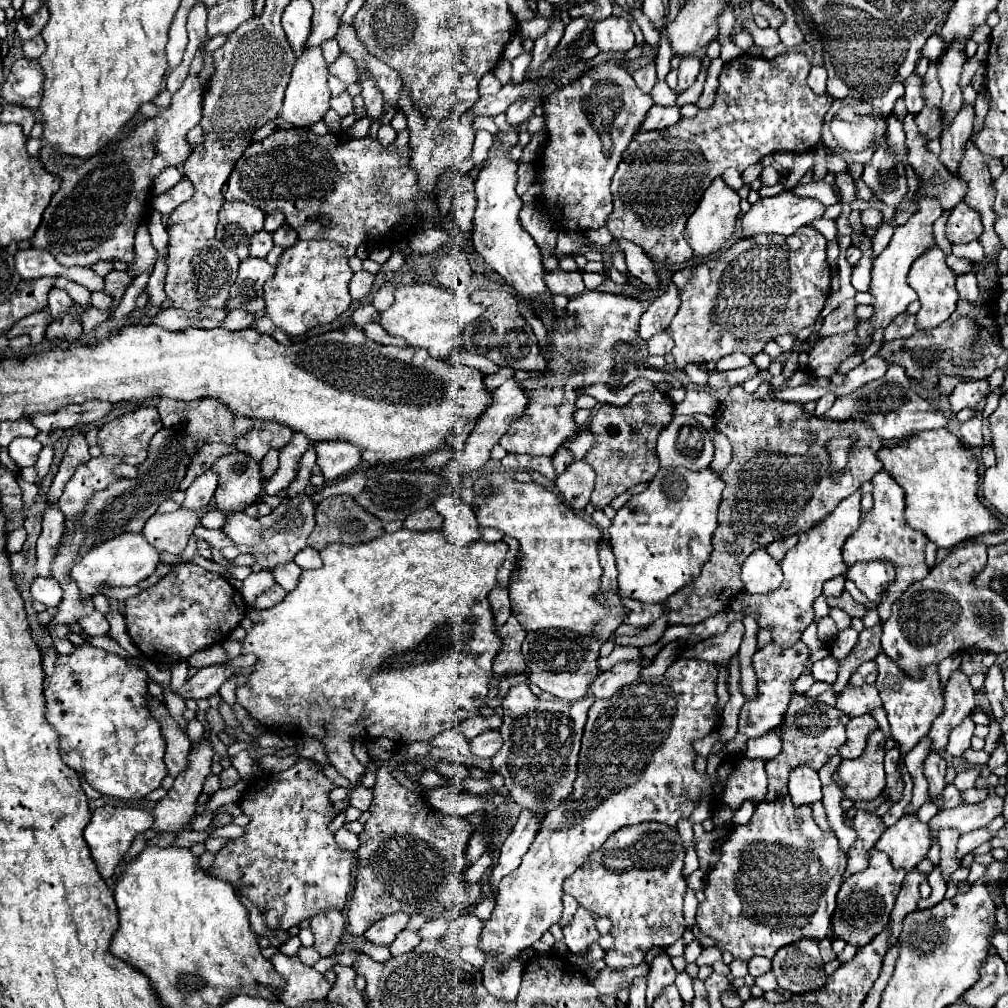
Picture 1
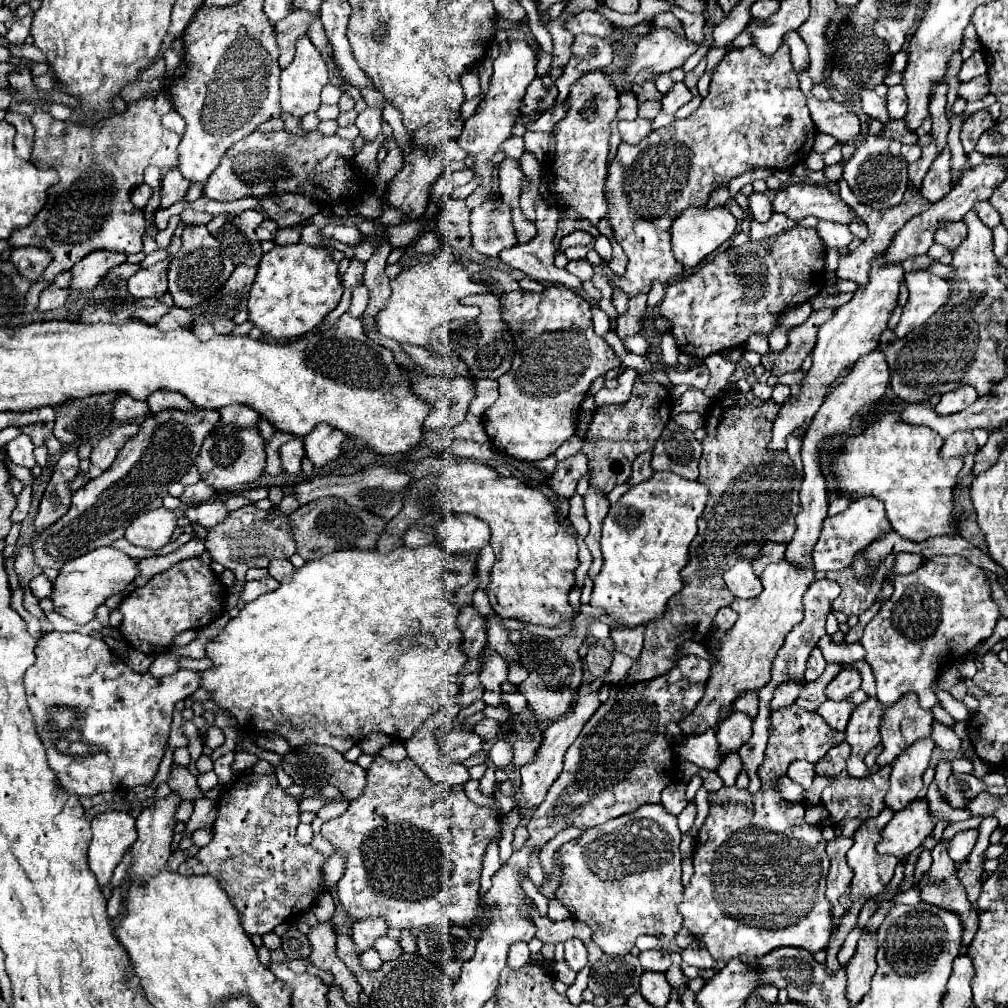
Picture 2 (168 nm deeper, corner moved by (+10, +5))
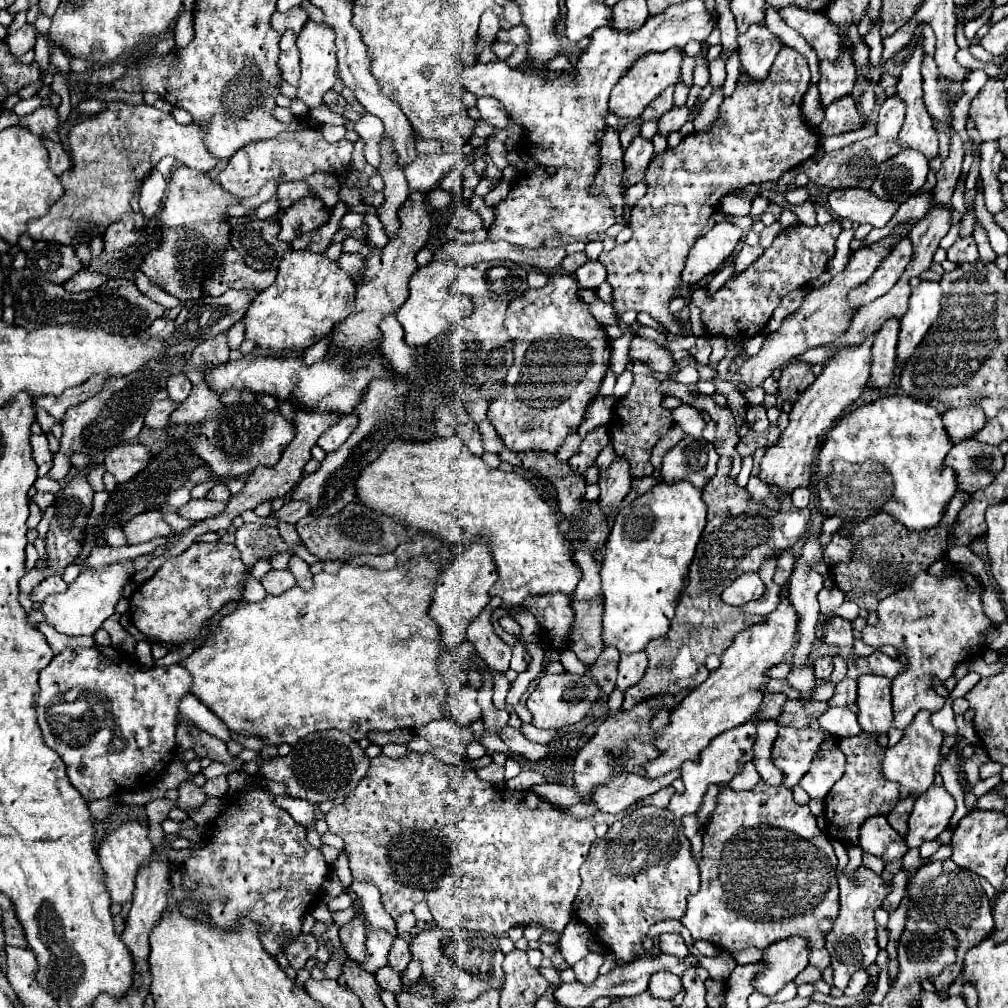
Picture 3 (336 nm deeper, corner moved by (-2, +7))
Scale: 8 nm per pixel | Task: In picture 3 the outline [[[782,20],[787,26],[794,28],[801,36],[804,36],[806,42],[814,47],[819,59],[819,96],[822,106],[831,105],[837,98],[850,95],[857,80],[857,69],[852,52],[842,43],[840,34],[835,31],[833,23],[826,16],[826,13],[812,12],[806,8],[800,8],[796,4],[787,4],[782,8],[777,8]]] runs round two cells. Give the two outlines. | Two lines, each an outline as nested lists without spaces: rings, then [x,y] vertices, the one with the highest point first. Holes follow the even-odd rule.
[[[787,4],[777,8],[777,11],[787,26],[794,28],[814,47],[819,60],[833,60],[839,55],[841,36],[826,13],[812,12],[796,4]]]
[[[841,43],[839,55],[833,60],[819,60],[819,96],[822,106],[831,105],[837,98],[850,95],[857,80],[852,52]]]

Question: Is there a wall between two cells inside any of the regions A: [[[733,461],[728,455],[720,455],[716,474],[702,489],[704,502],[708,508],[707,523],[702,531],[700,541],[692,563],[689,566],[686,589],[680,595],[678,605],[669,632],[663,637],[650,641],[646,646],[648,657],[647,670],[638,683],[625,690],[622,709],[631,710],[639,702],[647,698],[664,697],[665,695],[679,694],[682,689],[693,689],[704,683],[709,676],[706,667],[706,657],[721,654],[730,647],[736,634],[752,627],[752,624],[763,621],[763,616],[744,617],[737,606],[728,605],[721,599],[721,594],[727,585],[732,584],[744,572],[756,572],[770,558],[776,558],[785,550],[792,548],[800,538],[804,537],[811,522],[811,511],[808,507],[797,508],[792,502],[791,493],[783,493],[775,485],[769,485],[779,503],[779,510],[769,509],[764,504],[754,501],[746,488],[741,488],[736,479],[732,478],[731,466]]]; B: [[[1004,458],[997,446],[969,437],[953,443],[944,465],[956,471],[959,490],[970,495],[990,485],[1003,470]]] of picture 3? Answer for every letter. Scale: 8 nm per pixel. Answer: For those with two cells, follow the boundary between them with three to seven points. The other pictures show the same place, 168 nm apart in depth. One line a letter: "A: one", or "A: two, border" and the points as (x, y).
A: one
B: one

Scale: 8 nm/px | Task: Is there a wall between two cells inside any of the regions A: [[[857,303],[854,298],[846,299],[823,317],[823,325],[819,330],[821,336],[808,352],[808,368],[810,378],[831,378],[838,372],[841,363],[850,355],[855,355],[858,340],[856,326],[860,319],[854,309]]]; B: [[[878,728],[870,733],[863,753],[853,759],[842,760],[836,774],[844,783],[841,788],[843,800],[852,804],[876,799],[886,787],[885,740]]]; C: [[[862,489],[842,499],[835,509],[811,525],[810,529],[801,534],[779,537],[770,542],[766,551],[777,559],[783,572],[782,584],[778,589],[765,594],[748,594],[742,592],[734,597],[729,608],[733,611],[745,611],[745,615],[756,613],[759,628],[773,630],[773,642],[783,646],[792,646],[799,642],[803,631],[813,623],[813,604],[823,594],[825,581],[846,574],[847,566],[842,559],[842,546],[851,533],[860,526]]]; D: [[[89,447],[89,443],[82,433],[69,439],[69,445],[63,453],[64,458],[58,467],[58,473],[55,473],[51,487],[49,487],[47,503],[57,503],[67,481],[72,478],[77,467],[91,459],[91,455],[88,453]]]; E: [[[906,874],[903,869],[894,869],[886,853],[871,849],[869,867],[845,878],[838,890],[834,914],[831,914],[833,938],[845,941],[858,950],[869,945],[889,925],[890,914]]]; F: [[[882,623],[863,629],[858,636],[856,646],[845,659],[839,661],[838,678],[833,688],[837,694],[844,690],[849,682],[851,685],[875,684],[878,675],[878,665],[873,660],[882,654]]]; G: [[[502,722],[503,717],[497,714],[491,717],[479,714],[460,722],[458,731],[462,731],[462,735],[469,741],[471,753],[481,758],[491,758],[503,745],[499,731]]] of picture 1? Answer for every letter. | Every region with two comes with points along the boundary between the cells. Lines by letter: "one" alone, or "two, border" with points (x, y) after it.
A: two, border (855, 330), (851, 328), (846, 332), (821, 337)
B: one
C: two, border (799, 534), (797, 542), (779, 562)
D: one
E: one
F: two, border (872, 660), (865, 660), (849, 676), (849, 681)
G: two, border (498, 729), (487, 728), (469, 741)

